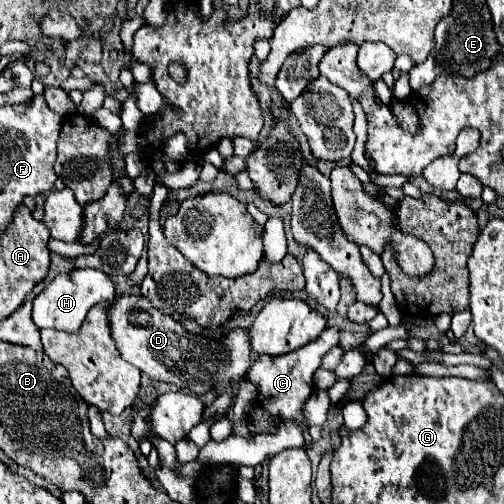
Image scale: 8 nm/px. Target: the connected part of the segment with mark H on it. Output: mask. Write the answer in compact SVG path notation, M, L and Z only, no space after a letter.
M84 268L84 270L70 270L66 274L58 274L36 298L34 298L34 308L32 308L32 320L36 328L52 328L52 330L64 330L64 332L78 332L88 308L106 302L114 298L114 284L112 280L98 270Z

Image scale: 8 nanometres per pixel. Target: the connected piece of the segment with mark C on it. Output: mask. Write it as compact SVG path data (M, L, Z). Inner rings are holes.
M326 328L316 340L312 340L310 344L306 344L306 346L294 350L294 352L274 356L274 358L268 358L268 356L256 358L250 372L248 372L248 378L260 388L260 404L268 410L268 414L282 416L282 418L288 416L288 420L300 422L300 424L304 422L304 446L306 448L310 448L314 444L314 440L308 434L308 424L306 424L302 410L304 410L306 400L310 398L310 394L314 390L312 376L320 368L324 354L338 344L338 334L340 332L336 328Z

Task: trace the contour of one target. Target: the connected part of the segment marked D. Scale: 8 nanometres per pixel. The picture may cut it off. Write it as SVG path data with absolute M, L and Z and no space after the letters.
M122 294L108 302L112 340L124 360L154 380L166 380L184 392L202 396L218 382L240 382L250 368L250 338L246 330L234 330L222 340L192 336L180 322L158 312L142 294Z

